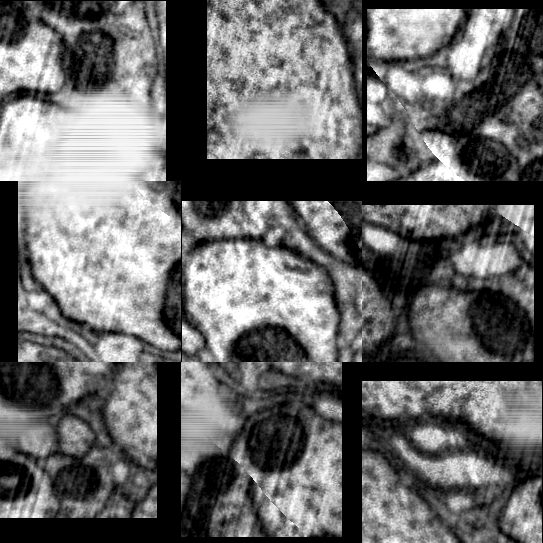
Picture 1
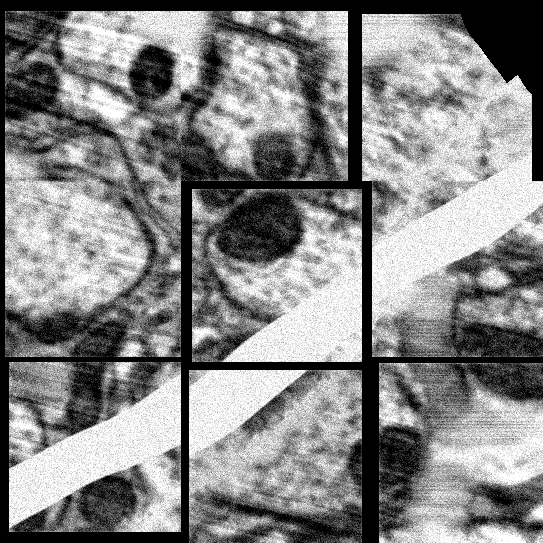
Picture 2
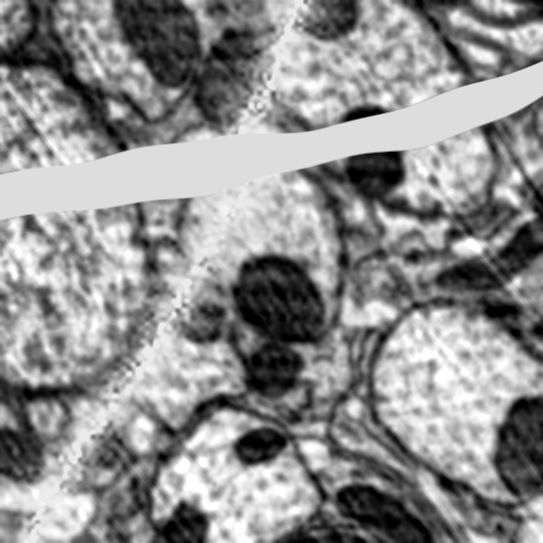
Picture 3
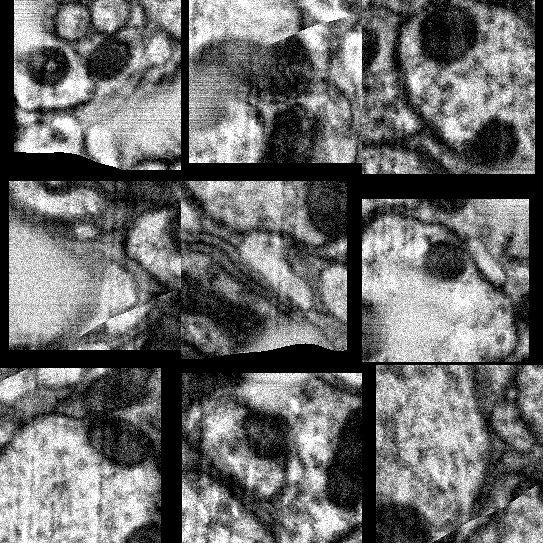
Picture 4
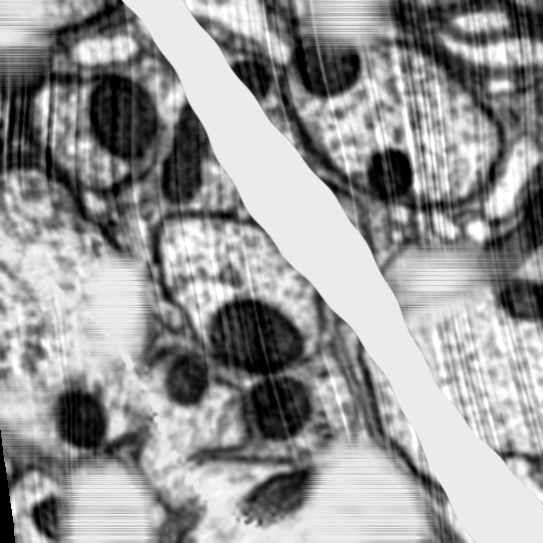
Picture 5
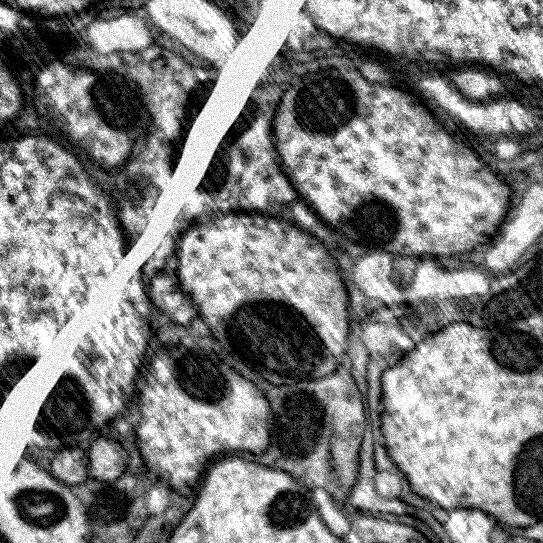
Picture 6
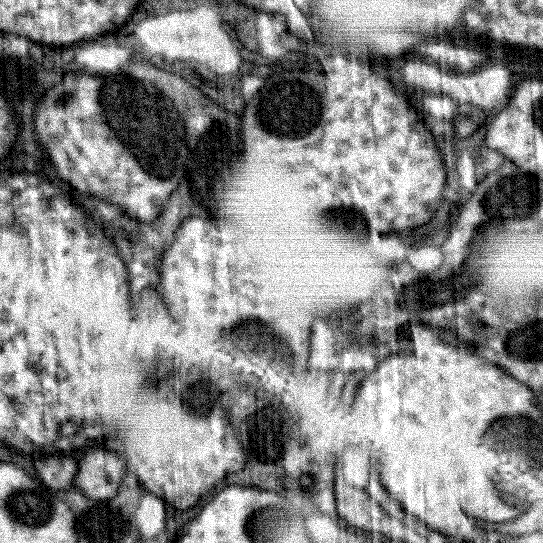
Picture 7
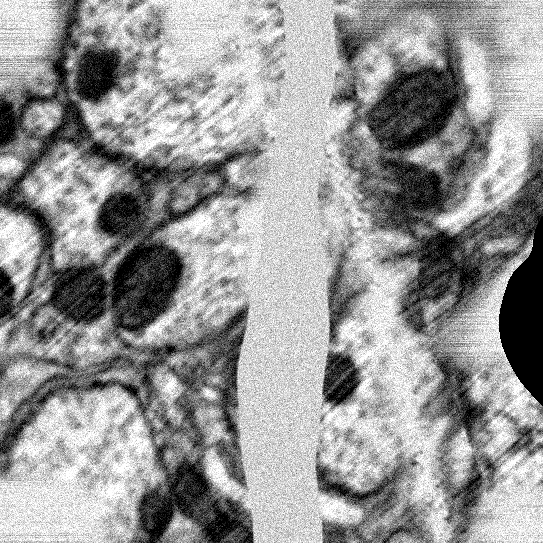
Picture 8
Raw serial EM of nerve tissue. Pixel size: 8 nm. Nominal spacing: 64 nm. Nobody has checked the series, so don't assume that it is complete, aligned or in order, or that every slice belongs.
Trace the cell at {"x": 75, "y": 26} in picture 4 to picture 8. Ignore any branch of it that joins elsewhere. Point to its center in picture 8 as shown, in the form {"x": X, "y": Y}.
{"x": 42, "y": 79}

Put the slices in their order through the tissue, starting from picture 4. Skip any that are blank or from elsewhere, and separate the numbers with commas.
4, 6, 1, 5, 8, 2, 3, 7

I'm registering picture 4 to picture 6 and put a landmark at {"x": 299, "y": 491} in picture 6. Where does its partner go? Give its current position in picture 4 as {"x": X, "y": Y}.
{"x": 452, "y": 244}

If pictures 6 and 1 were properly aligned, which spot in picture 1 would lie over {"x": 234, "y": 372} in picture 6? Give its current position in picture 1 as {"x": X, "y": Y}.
{"x": 37, "y": 14}

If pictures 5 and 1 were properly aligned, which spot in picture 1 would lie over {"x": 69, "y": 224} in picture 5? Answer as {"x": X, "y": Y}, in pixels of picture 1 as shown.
{"x": 302, "y": 18}

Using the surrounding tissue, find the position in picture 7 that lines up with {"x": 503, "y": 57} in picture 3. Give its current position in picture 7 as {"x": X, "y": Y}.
{"x": 461, "y": 108}

